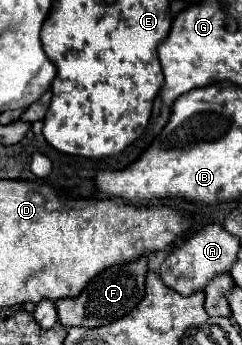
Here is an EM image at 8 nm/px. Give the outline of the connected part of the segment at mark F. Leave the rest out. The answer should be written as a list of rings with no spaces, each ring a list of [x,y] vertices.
[[[140,257],[130,263],[114,265],[102,271],[84,287],[84,291],[78,297],[56,301],[60,323],[64,327],[100,327],[128,315],[142,301],[146,293],[146,273],[148,273],[146,257]]]

